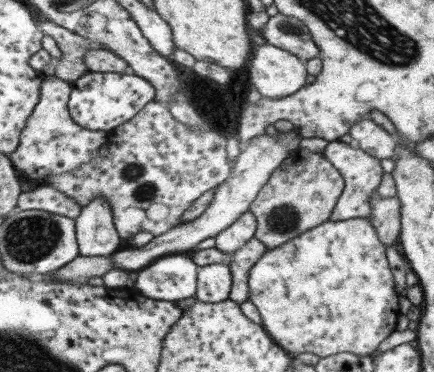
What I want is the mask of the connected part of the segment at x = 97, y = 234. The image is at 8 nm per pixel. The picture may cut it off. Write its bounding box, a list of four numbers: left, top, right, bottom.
[76,197,126,257]

